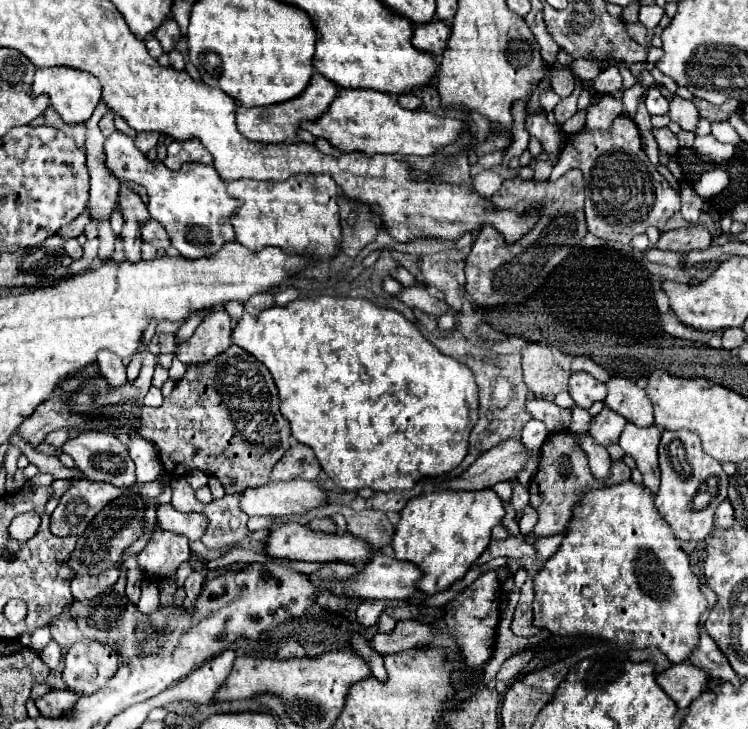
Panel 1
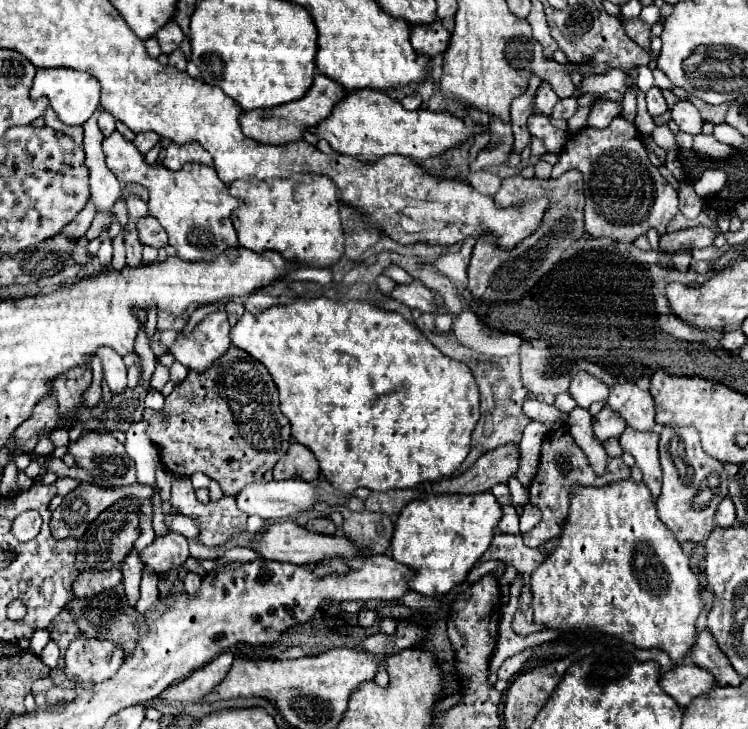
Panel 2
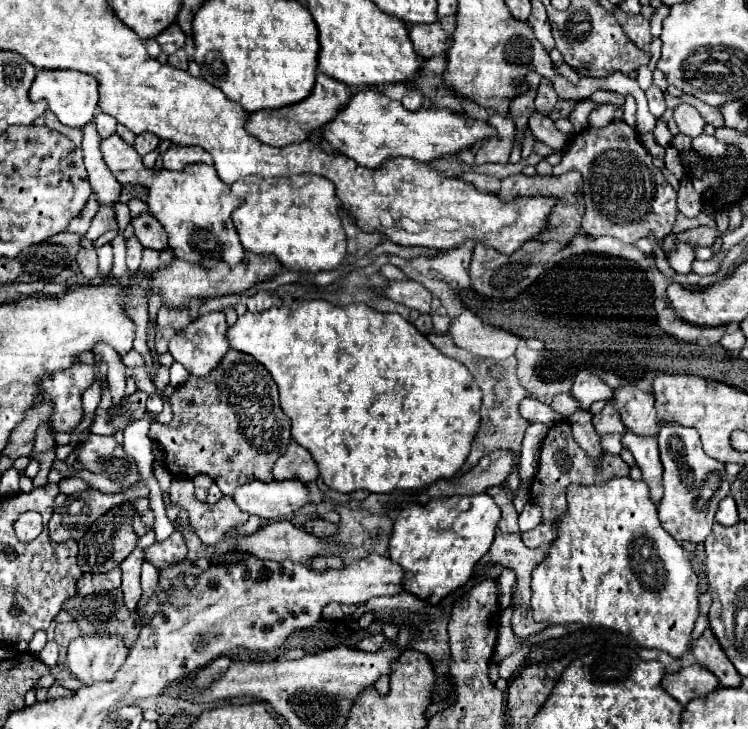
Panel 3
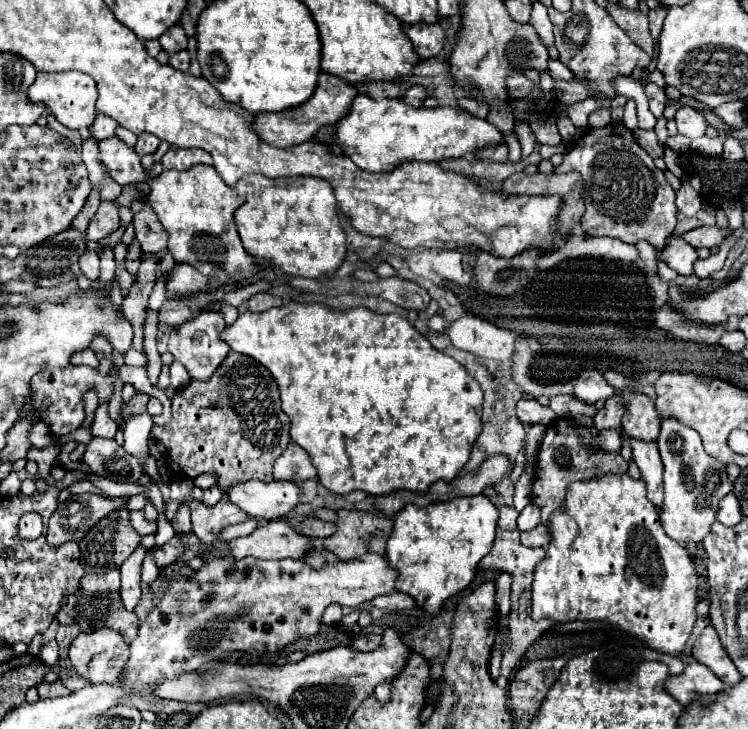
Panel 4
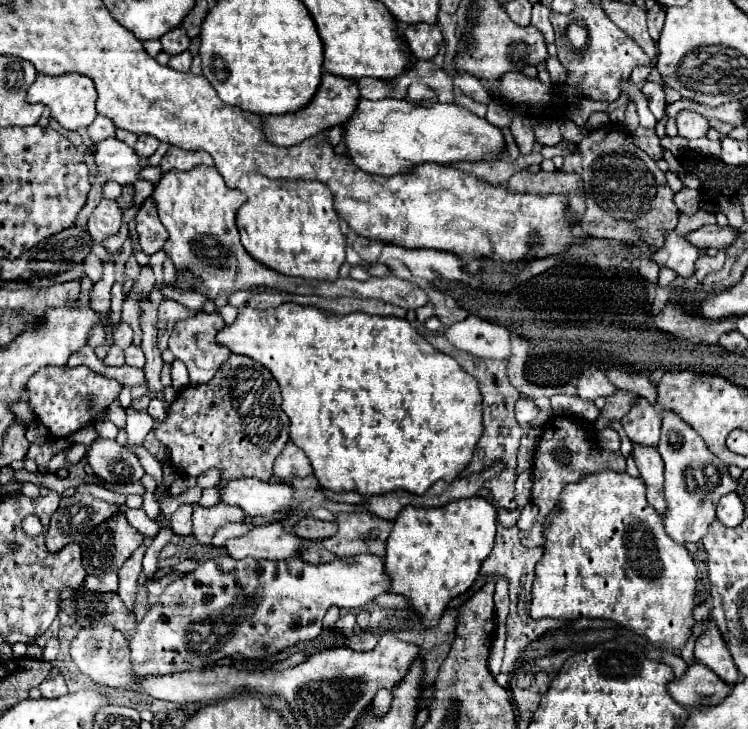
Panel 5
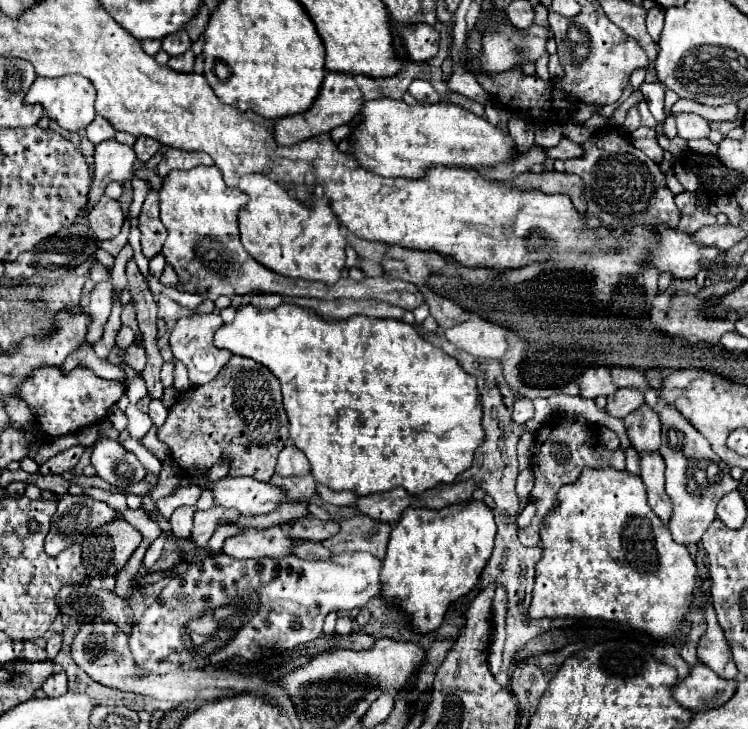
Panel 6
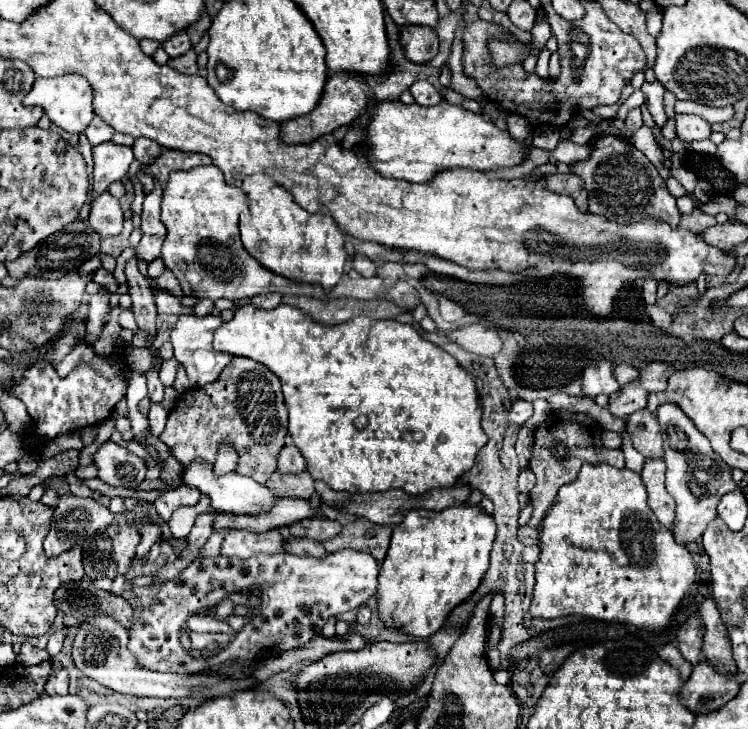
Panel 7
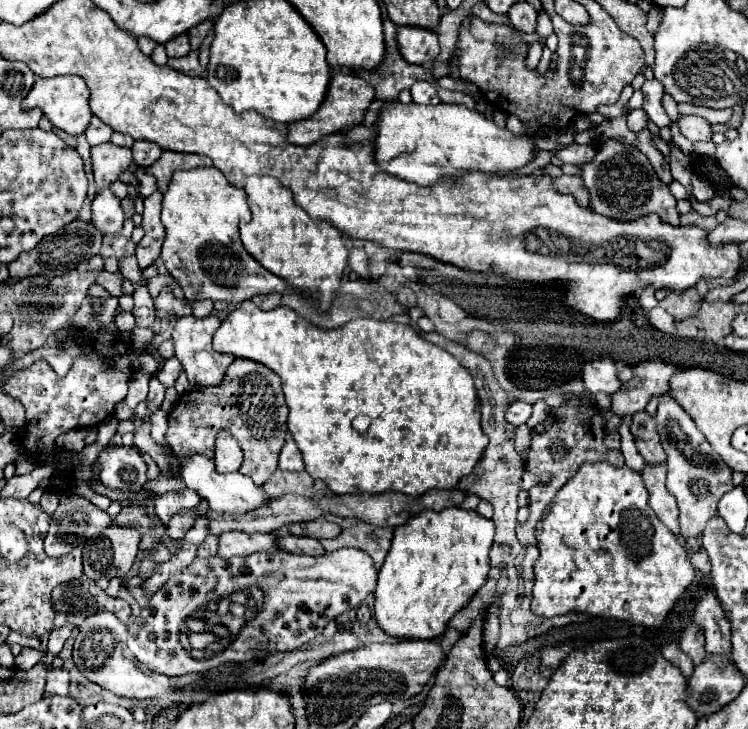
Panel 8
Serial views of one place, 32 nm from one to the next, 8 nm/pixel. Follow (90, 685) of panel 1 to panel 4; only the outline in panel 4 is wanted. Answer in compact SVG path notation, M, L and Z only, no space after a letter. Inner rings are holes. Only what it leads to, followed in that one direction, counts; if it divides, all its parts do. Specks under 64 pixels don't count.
M94 628L90 632L80 632L70 644L70 662L78 674L88 676L94 684L120 684L124 680L124 668L128 662L128 644L122 634L110 628Z

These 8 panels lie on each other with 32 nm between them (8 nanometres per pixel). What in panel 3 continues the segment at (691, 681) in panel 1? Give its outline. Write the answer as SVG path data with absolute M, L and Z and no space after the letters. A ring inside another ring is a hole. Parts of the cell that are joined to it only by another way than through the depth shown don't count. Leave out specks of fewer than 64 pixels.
M692 664L676 674L668 674L662 686L672 698L676 698L682 706L686 706L694 698L706 698L710 692L720 688L720 682L704 666Z

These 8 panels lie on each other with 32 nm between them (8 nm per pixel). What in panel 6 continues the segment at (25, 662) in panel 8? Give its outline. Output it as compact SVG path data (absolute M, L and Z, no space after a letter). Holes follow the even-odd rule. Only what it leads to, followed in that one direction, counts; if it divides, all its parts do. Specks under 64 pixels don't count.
M24 642L22 660L26 660L26 662L42 662L42 660L46 660L46 650L36 646L34 642Z

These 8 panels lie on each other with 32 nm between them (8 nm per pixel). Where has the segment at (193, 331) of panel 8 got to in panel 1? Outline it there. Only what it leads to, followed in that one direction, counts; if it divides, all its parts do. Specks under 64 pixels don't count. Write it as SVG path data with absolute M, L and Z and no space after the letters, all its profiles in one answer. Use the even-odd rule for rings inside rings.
M224 308L212 310L194 330L194 334L188 340L182 340L176 344L174 354L178 360L186 366L200 366L218 356L218 352L224 352L232 340L232 326L230 316Z

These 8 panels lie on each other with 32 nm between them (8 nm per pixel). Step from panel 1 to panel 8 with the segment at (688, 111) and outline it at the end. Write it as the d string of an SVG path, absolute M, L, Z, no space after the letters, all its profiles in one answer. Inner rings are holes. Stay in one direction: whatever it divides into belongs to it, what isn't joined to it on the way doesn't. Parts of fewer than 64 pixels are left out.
M682 116L678 126L688 140L704 140L704 142L712 140L712 126L708 120L700 116Z

